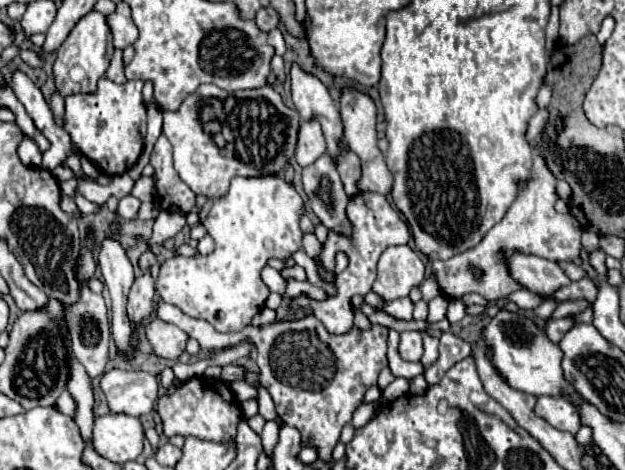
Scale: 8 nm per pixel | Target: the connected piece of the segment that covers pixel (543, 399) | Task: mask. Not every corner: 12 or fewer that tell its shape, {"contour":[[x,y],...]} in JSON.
{"contour":[[537,396],[533,412],[577,434],[577,410],[563,398]]}

